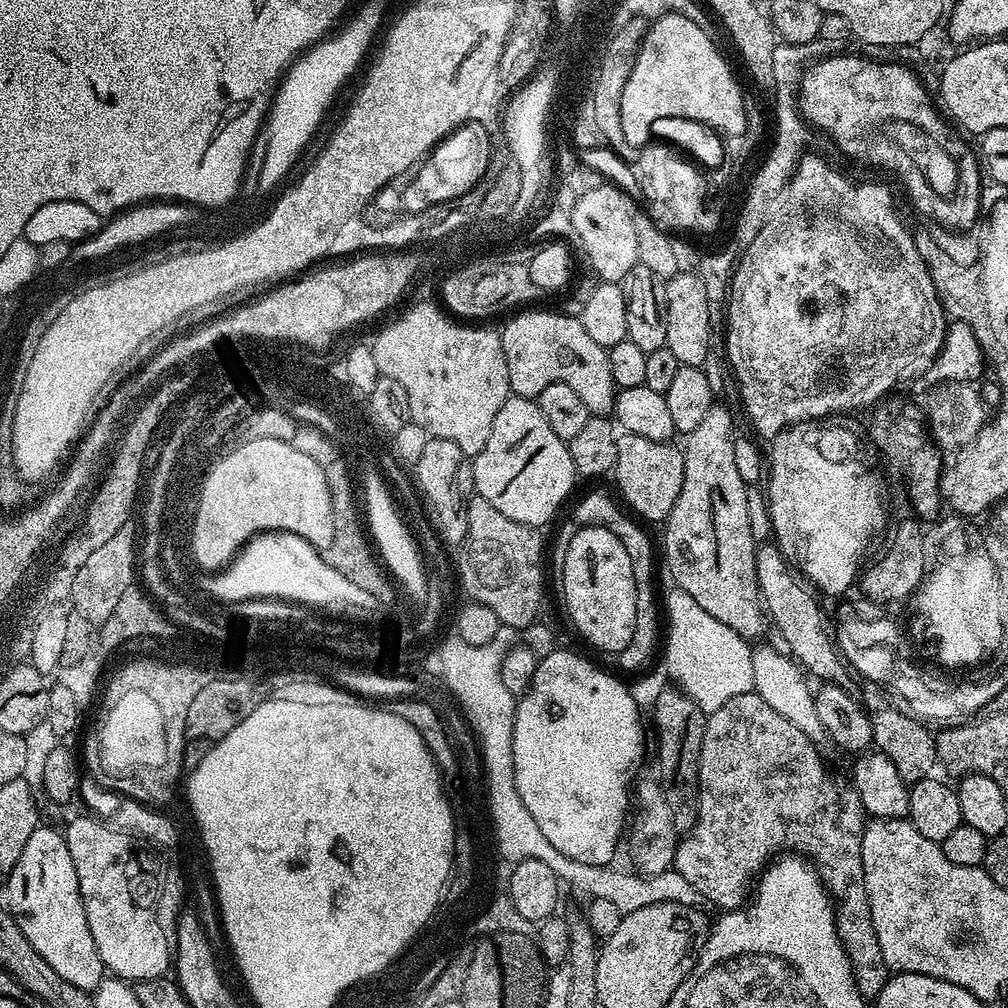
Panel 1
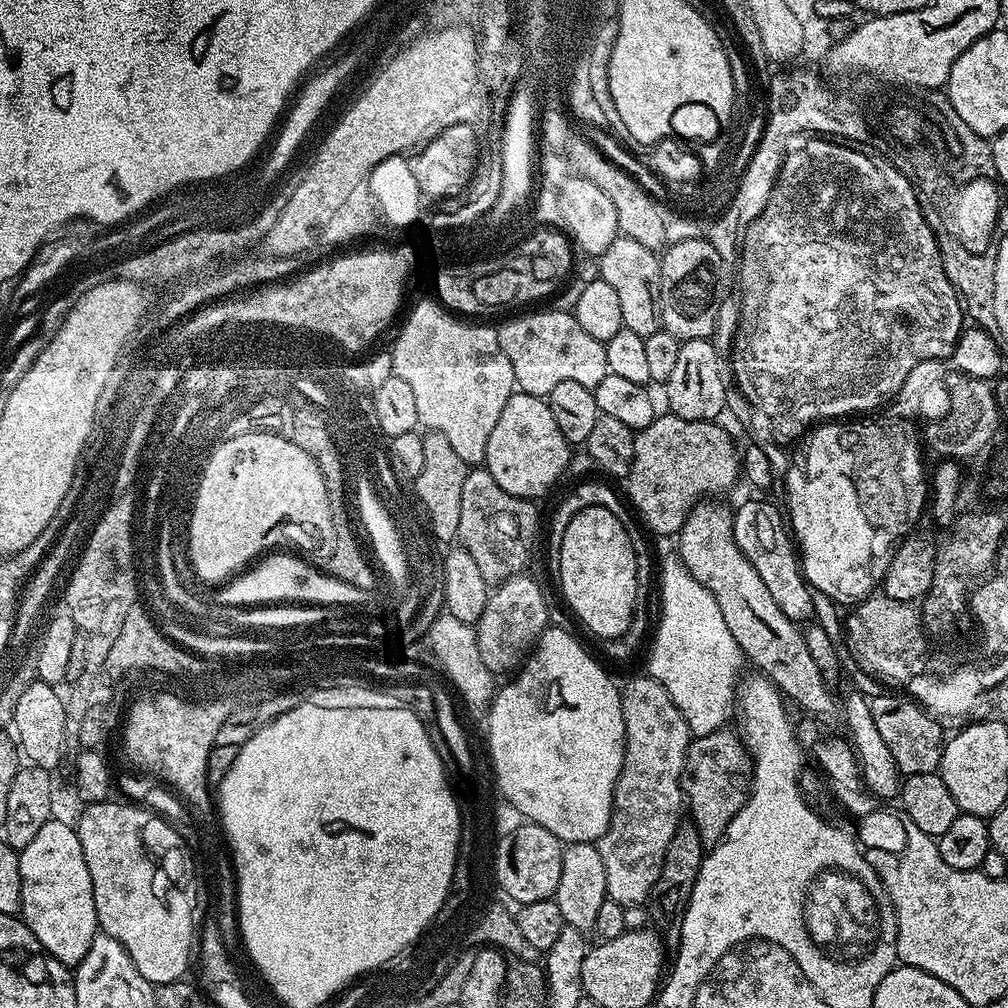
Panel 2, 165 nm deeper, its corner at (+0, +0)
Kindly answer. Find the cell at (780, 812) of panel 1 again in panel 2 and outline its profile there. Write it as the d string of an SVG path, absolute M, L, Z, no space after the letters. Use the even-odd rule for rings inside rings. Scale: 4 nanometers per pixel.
M725 726L714 730L714 734L695 737L688 745L688 753L684 759L682 787L686 808L700 839L708 846L720 843L725 830L738 814L738 810L742 810L750 795L752 773L746 768L744 772L740 765L749 763L748 750L739 735L730 729L731 727Z

